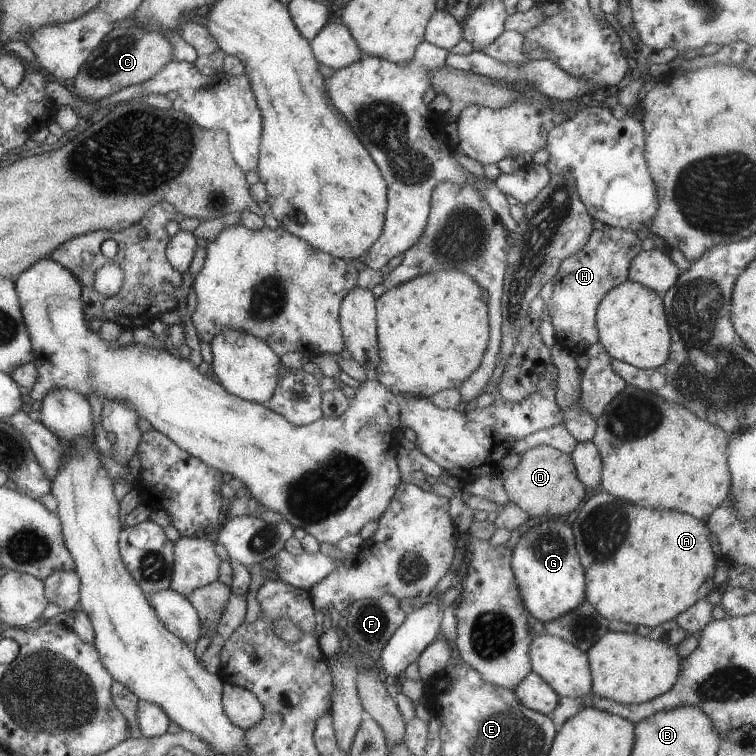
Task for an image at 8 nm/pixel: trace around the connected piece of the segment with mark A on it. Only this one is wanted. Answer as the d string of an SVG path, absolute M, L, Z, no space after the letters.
M606 490L588 496L592 498L586 498L571 526L574 530L576 550L585 570L586 602L593 606L602 618L606 618L610 623L616 621L654 628L676 618L718 587L714 583L714 572L719 555L712 532L702 520L676 510L646 510L644 506L634 506L630 502L618 504L616 500L621 499L608 494Z

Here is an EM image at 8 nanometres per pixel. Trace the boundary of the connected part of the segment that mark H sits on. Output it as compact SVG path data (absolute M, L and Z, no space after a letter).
M618 227L593 228L586 246L560 264L552 278L553 294L547 301L547 312L555 328L557 343L571 355L580 356L599 342L596 324L597 308L606 293L629 280L632 259L642 251L642 239L635 232Z

